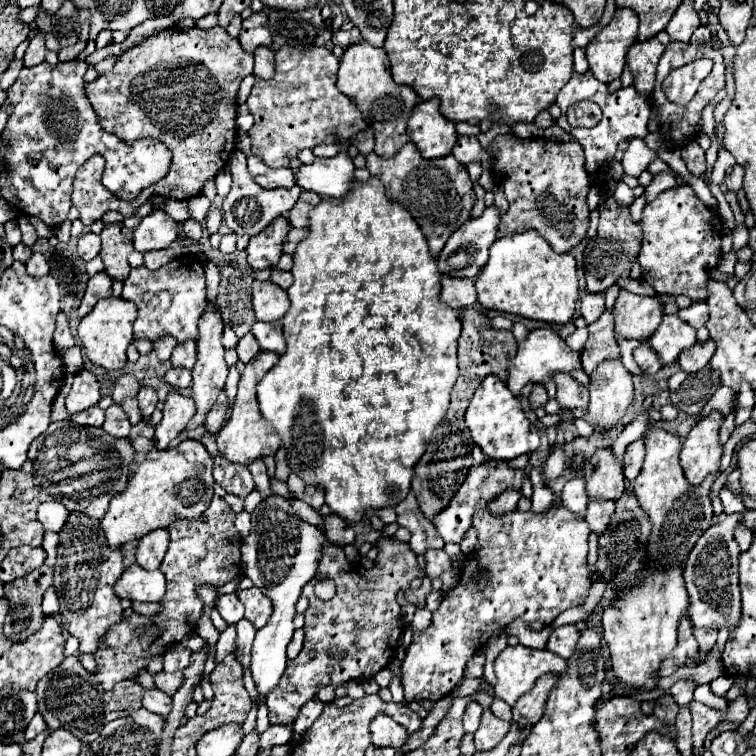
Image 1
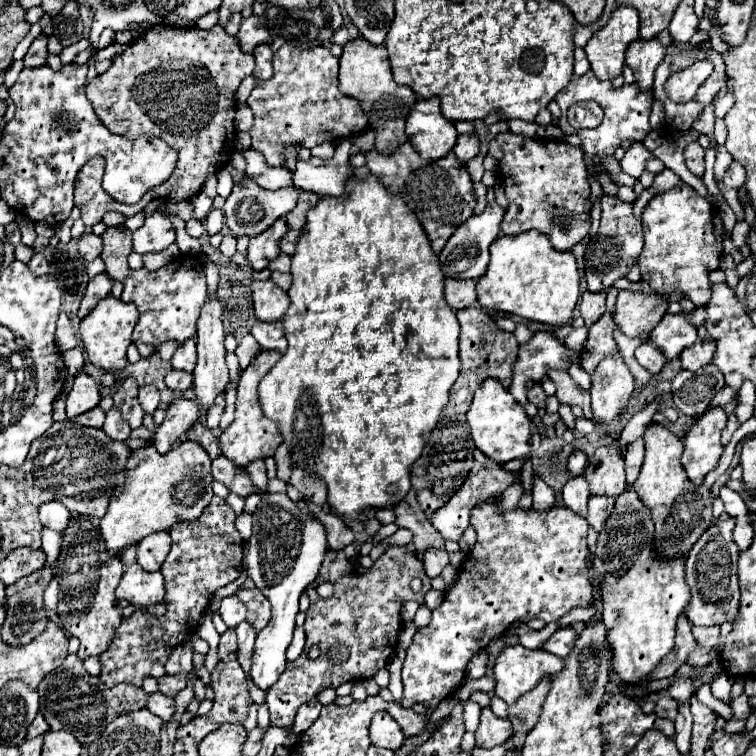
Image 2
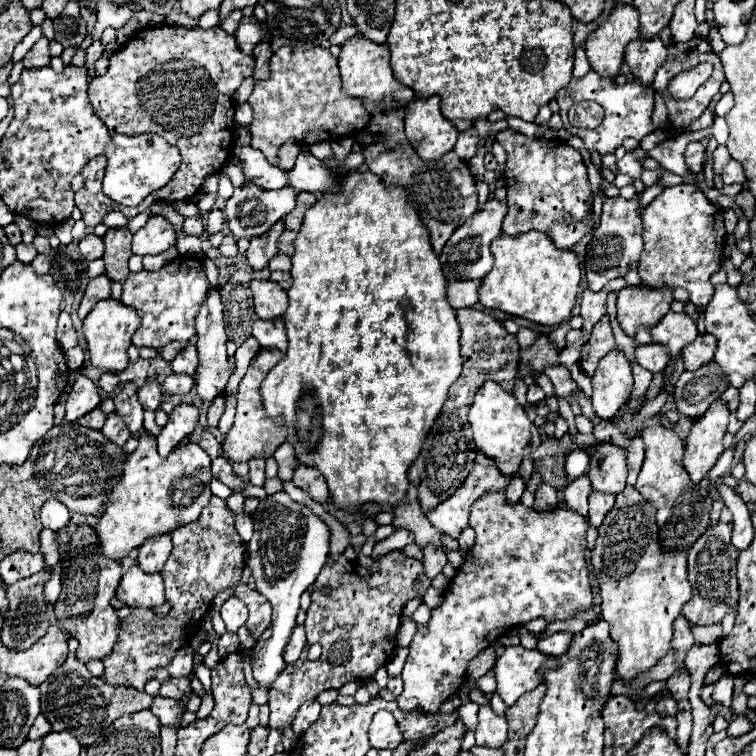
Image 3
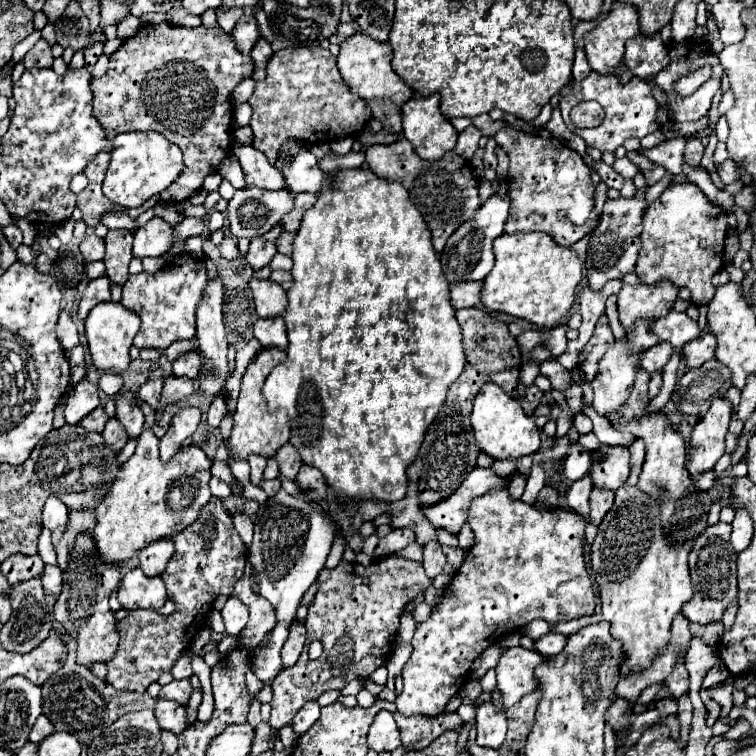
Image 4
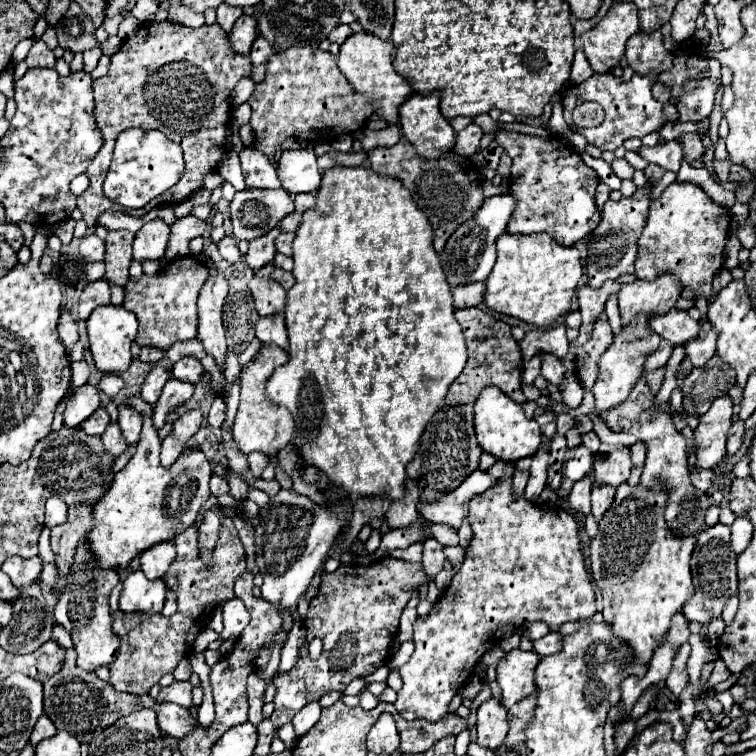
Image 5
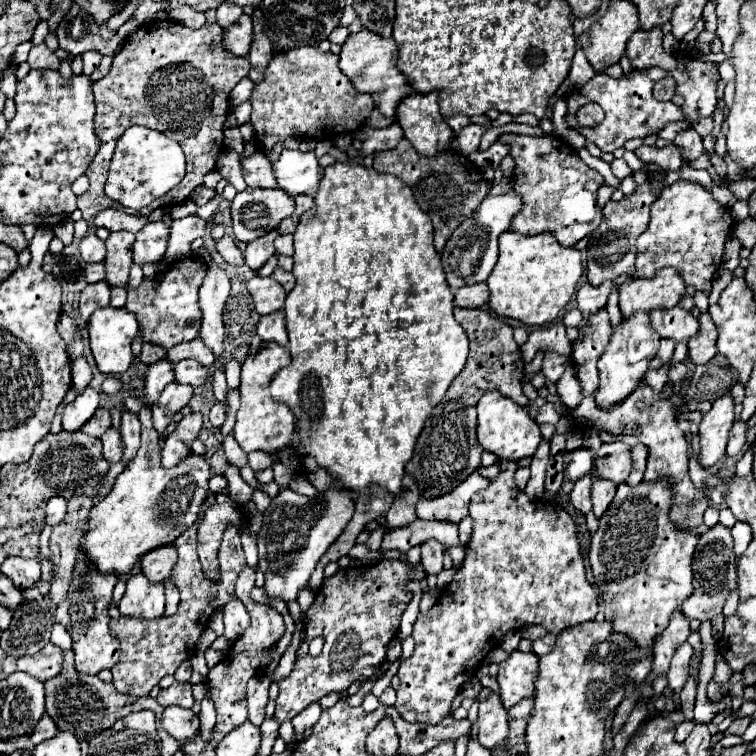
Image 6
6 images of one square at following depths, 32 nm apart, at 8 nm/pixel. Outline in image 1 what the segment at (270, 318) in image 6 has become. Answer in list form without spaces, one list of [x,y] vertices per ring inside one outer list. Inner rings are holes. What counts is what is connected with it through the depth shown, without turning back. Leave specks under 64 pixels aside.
[[[256,322],[252,326],[252,334],[258,340],[262,350],[284,354],[286,340],[282,336],[282,324],[280,322]]]

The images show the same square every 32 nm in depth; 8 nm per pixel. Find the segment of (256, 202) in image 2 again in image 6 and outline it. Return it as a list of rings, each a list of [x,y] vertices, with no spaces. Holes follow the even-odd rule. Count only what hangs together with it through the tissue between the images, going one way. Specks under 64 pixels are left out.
[[[248,188],[238,192],[232,202],[234,236],[240,242],[256,240],[274,230],[280,220],[294,212],[294,198],[284,190]]]

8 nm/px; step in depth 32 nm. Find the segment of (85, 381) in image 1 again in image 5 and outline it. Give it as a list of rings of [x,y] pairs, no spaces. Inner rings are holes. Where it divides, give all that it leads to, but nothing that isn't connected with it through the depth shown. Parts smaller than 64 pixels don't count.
[[[90,384],[76,390],[76,394],[66,402],[64,410],[64,426],[78,428],[92,412],[98,408],[98,390]]]

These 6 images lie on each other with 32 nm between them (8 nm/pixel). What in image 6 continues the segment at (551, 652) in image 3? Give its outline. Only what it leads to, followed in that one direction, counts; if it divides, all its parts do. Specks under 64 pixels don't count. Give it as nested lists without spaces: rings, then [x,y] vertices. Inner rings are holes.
[[[546,634],[544,638],[534,640],[534,642],[532,642],[532,652],[534,652],[536,656],[544,656],[544,654],[552,652],[552,648],[554,648],[554,640],[556,640],[554,634]]]

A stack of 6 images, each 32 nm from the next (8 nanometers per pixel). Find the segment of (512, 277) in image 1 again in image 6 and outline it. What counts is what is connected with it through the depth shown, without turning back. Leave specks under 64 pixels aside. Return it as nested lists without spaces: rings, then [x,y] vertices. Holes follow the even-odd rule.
[[[504,232],[500,236],[500,258],[490,278],[488,306],[498,314],[528,326],[550,326],[556,322],[570,302],[582,276],[582,258],[578,248],[564,248],[550,232],[524,236],[520,232]]]

